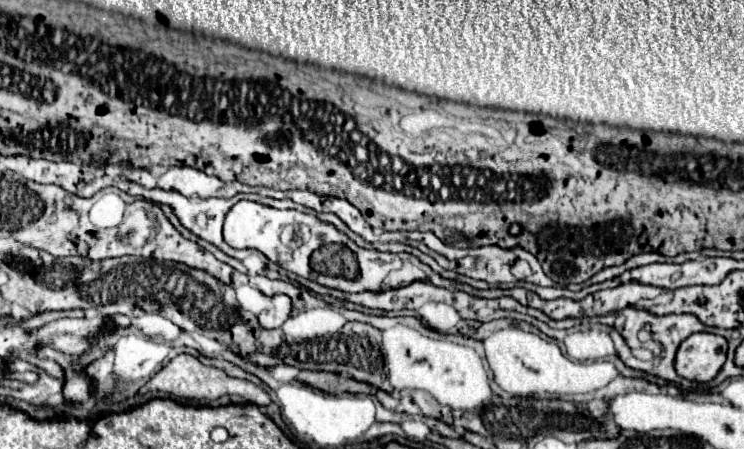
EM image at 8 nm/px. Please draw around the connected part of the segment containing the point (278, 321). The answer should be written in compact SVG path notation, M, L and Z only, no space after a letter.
M274 295L272 307L268 311L262 311L258 315L258 321L264 329L276 329L276 327L282 327L288 315L290 315L290 299L286 295Z

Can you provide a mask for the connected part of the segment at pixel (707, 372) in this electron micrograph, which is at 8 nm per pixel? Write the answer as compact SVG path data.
M692 333L676 353L676 373L690 381L712 381L726 361L726 339L714 333Z

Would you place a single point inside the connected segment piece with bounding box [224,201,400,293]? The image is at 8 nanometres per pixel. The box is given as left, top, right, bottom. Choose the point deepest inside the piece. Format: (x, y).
(300, 243)

